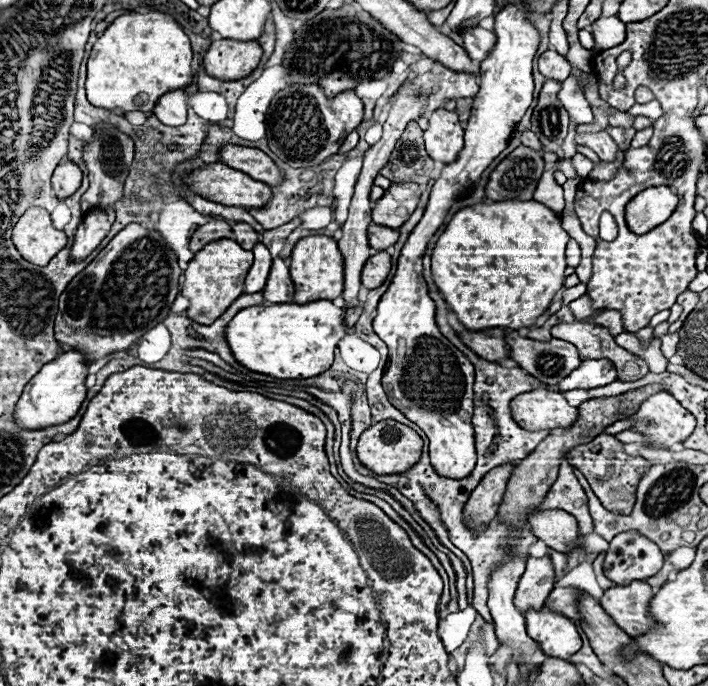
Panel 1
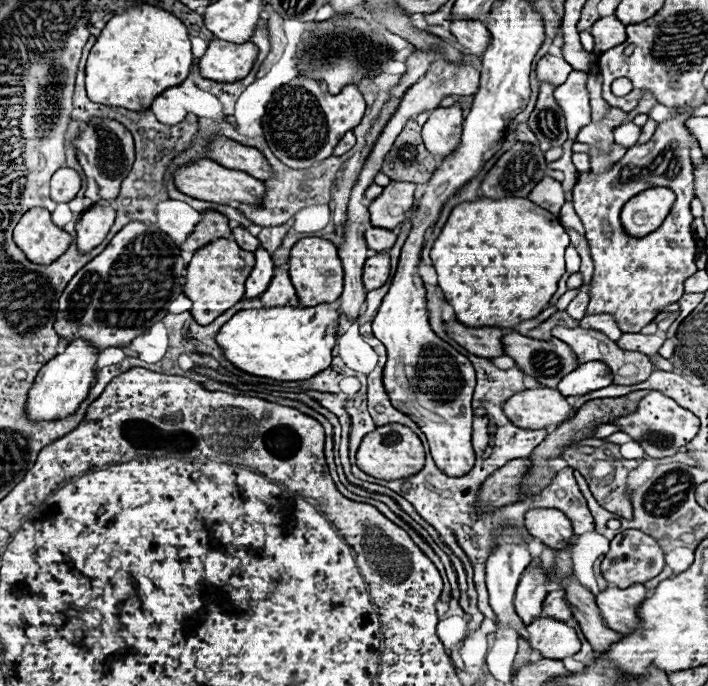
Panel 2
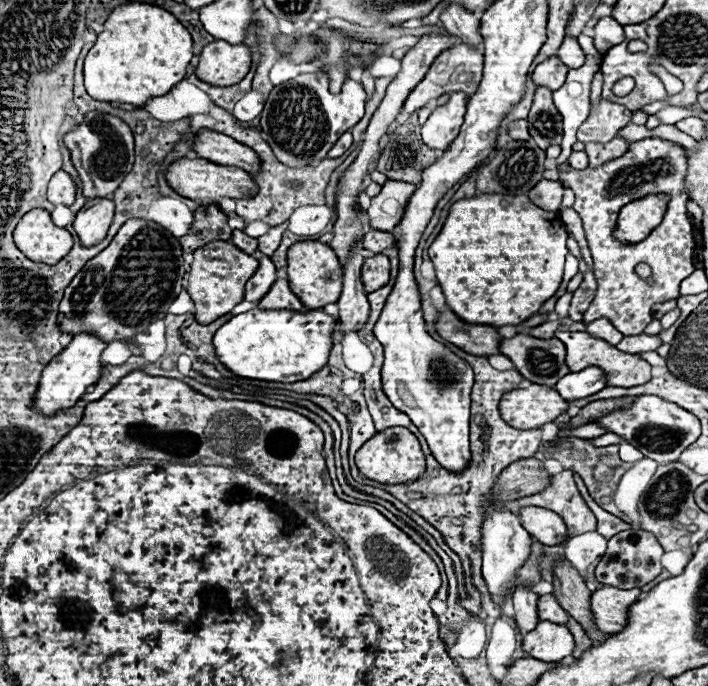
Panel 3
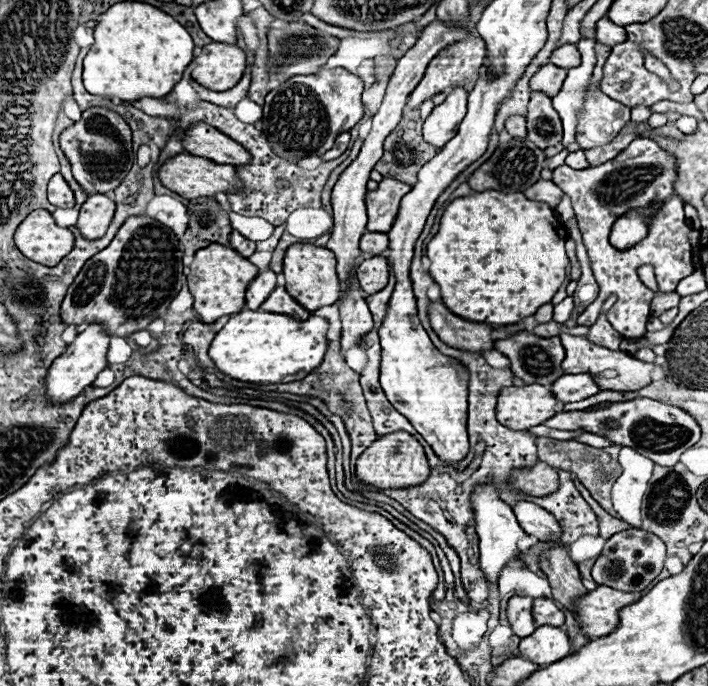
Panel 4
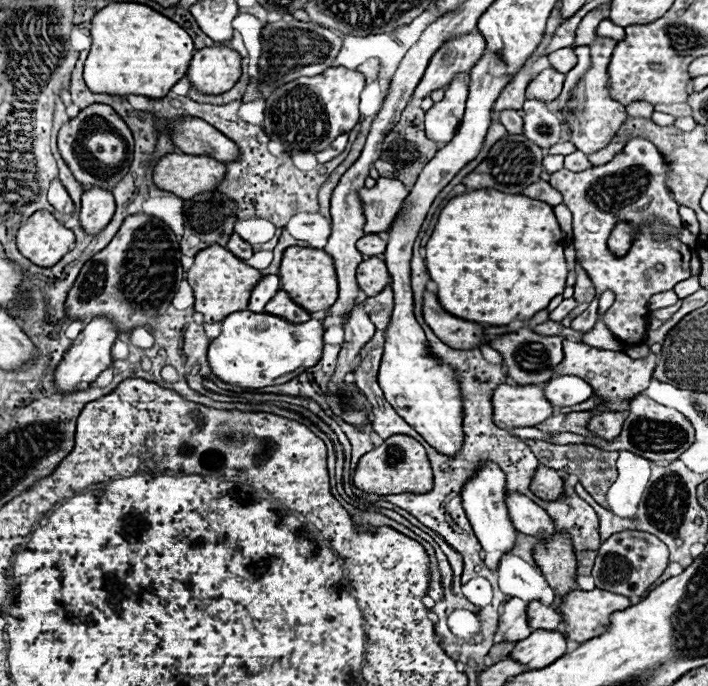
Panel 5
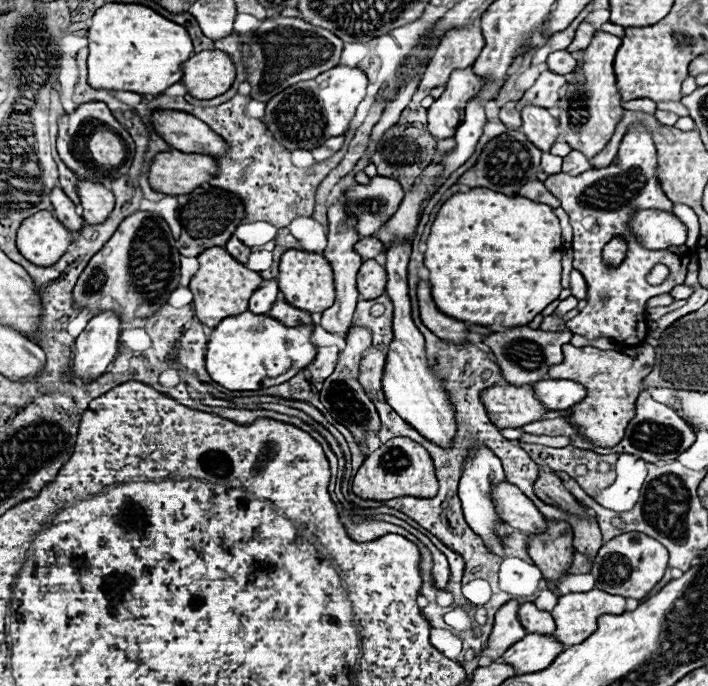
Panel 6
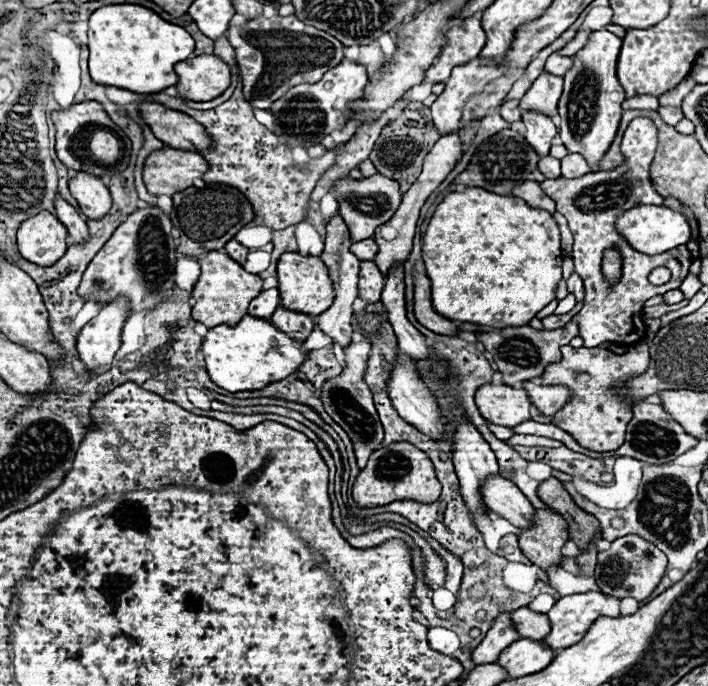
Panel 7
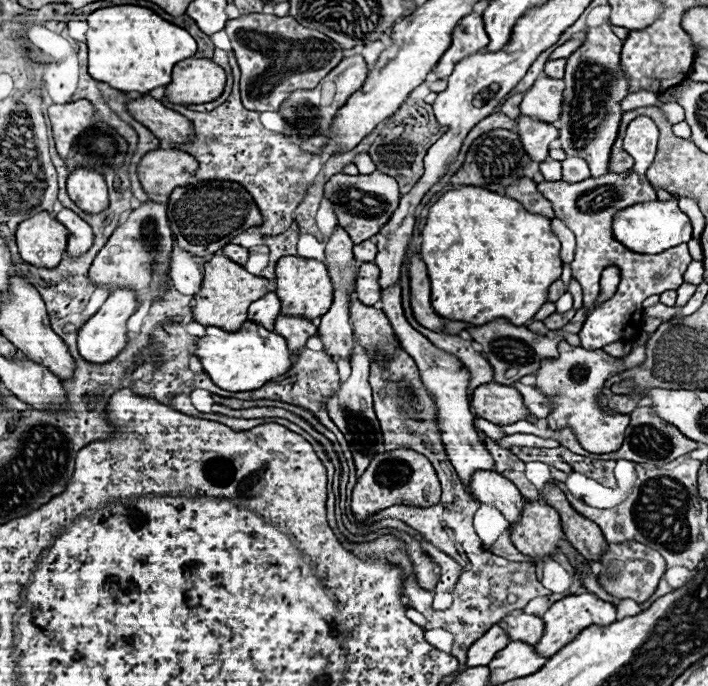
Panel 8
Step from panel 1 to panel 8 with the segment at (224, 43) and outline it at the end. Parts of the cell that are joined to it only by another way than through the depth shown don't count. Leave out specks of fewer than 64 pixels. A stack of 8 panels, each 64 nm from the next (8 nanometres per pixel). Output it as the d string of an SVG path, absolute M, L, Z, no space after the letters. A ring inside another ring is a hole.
M188 58L172 70L172 82L166 86L166 98L172 104L206 104L224 90L224 70L208 58Z

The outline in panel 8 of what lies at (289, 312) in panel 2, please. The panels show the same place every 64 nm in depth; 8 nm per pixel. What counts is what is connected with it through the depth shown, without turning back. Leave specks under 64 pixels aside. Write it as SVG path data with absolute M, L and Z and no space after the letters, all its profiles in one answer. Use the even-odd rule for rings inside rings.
M244 322L238 332L224 332L220 328L208 326L206 334L196 340L192 354L202 362L204 372L210 376L210 380L228 392L256 390L258 386L264 386L276 376L288 372L288 368L296 360L282 336L268 332L254 322Z

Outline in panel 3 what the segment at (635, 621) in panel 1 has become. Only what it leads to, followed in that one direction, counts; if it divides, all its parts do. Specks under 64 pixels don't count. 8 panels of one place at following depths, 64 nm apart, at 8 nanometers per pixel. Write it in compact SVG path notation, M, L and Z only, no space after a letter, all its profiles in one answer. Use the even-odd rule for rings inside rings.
M602 586L590 596L590 612L594 624L604 634L616 634L626 626L626 606L632 606L640 598L640 590L620 590L614 586Z

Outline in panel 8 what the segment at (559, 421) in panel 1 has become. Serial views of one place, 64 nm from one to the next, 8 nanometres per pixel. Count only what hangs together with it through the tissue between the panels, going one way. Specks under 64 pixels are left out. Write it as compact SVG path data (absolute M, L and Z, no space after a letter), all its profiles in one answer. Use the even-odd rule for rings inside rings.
M482 384L472 392L472 412L478 418L494 422L498 426L514 424L528 416L520 392L504 384Z

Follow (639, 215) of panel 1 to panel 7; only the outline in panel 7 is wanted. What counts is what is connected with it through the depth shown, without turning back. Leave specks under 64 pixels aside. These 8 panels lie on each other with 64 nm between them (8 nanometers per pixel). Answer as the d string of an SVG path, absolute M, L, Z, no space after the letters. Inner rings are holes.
M606 250L604 254L604 276L610 284L616 284L620 280L620 258L618 258L618 250Z

